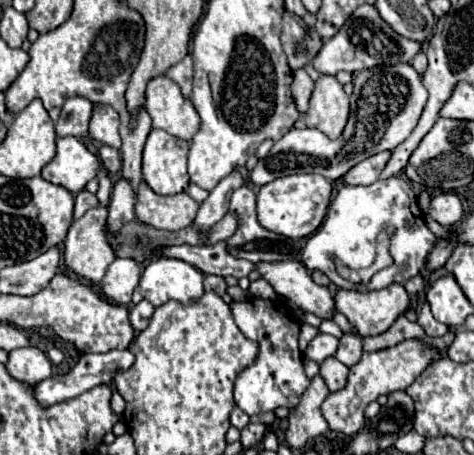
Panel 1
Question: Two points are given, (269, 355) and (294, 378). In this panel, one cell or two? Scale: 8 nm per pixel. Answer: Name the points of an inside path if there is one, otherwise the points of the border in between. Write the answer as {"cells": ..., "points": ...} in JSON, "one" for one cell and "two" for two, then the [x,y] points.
{"cells":"one","points":[[281,368]]}

